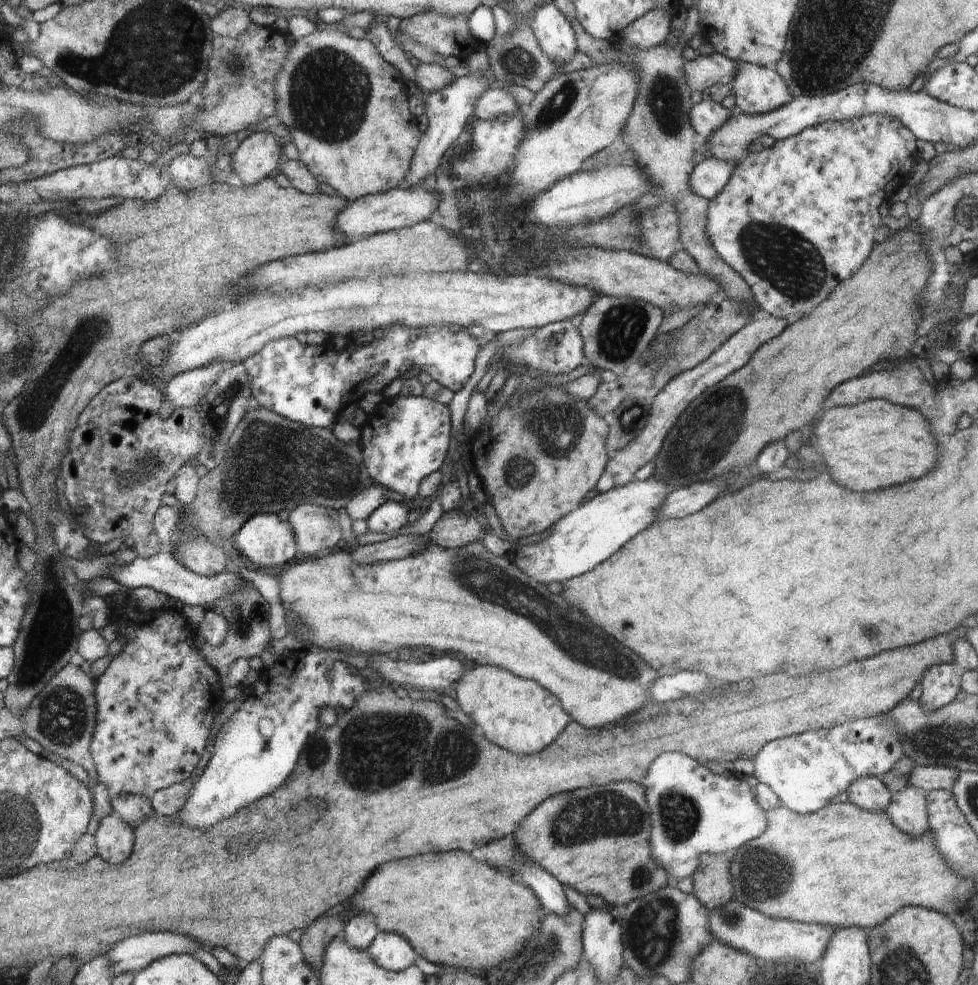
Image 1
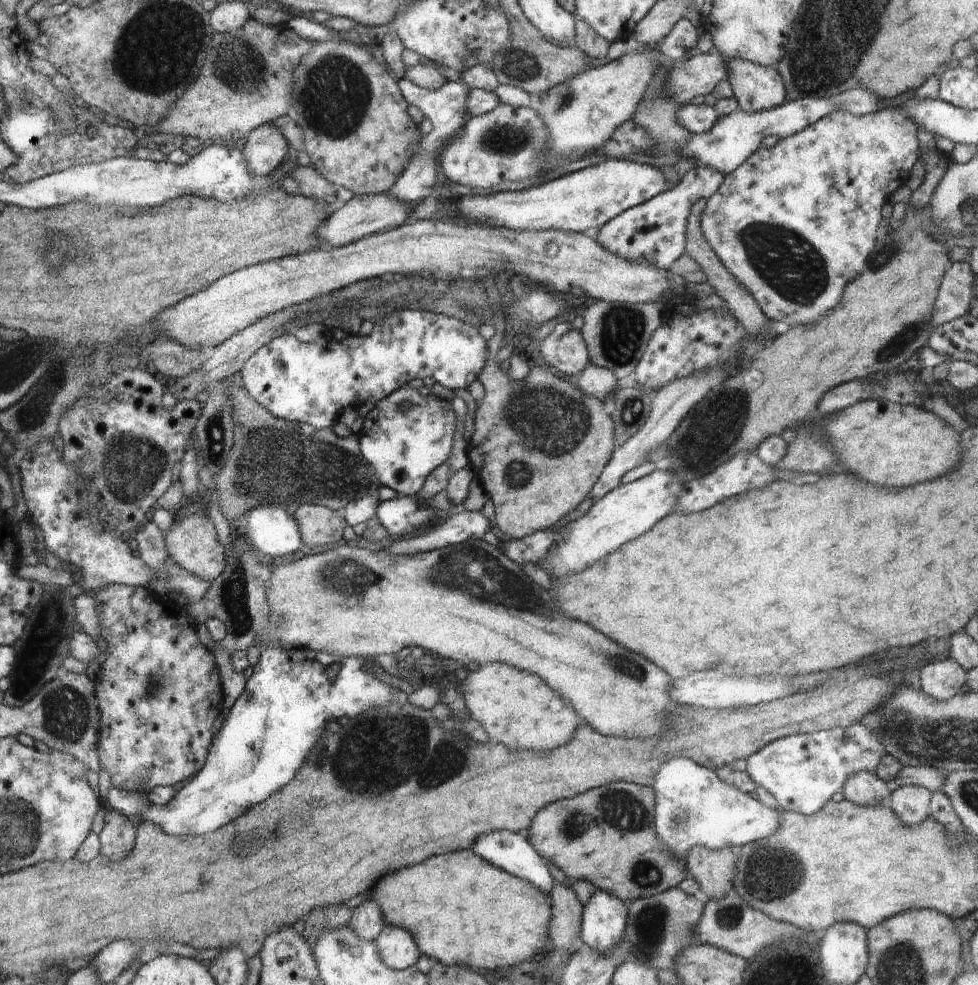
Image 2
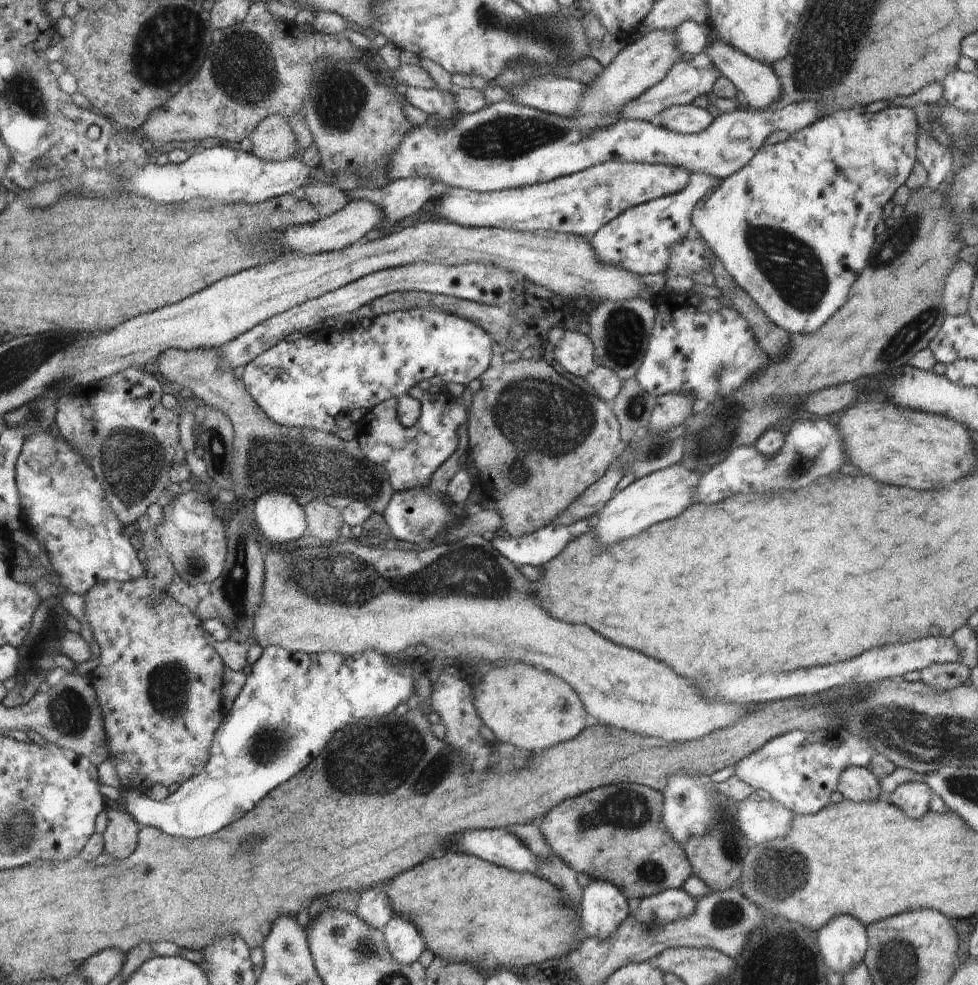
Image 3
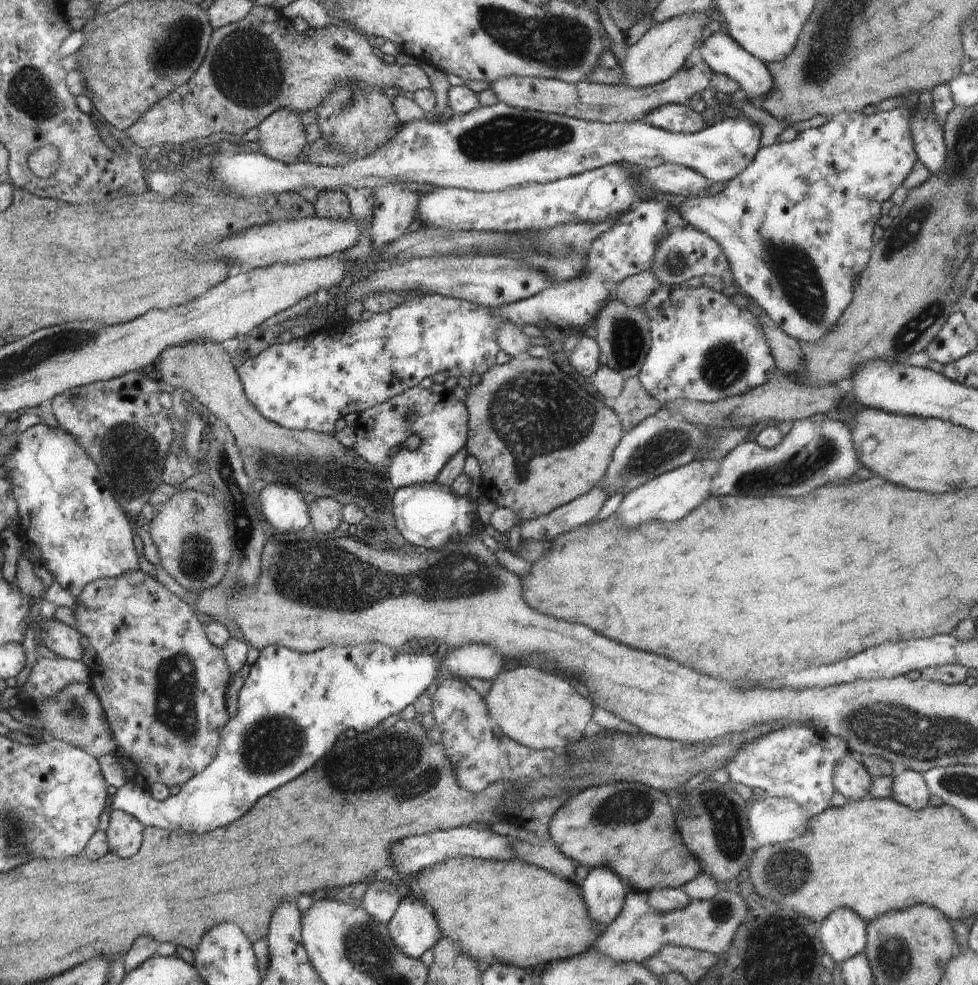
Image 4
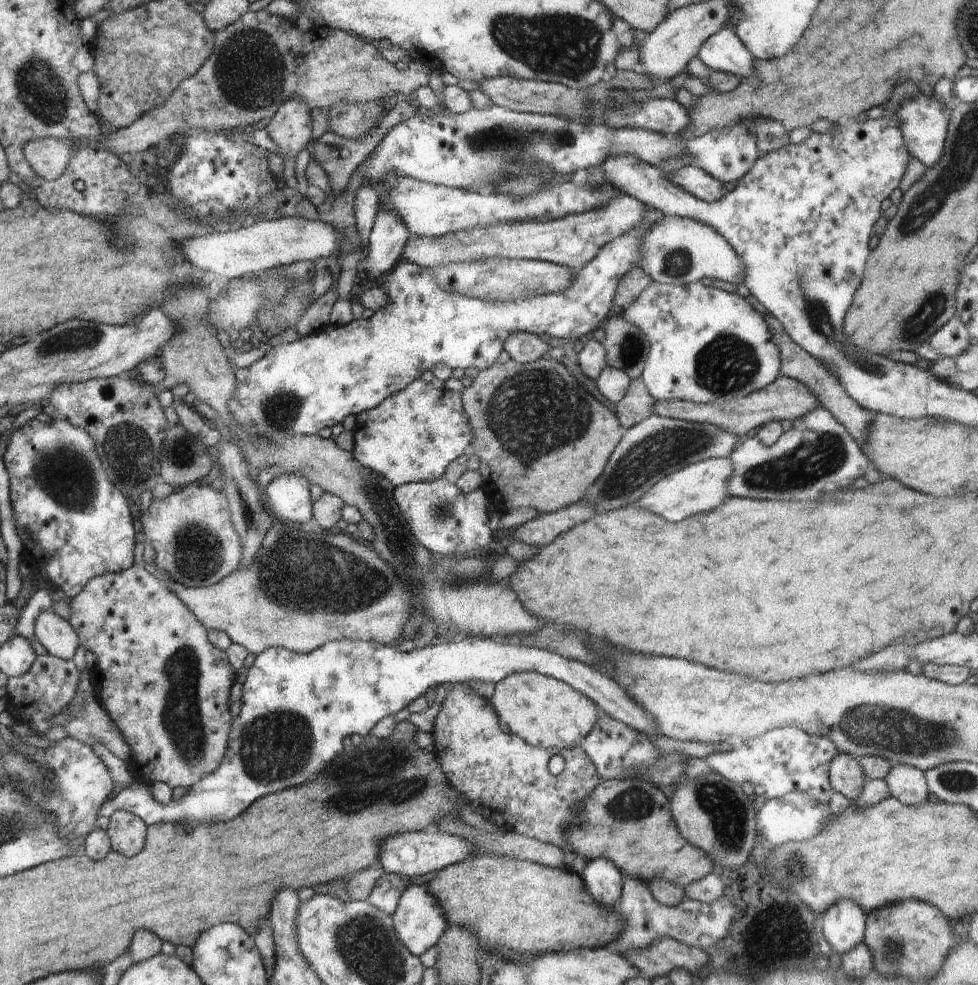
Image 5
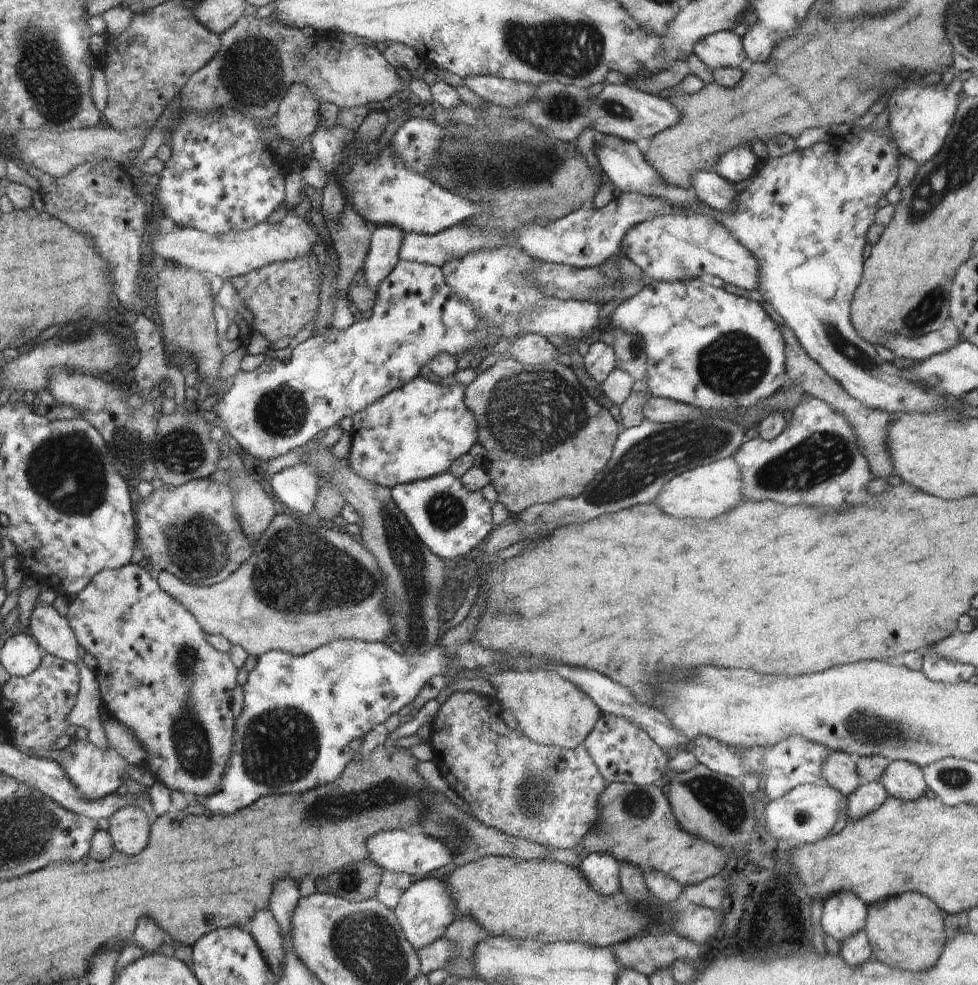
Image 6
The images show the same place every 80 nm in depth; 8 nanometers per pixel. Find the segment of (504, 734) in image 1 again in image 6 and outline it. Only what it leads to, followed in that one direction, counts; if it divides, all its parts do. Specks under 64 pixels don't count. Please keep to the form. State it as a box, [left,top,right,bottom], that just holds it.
[488,670,602,748]

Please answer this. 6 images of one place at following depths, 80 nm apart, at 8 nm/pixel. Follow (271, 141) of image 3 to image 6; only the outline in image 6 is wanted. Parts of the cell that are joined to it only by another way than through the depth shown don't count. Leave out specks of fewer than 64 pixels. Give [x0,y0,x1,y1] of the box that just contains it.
[276,82,321,146]

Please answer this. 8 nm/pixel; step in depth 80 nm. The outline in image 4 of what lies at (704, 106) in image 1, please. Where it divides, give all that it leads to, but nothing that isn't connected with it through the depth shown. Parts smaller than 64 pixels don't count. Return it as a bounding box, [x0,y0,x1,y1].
[642,104,708,133]

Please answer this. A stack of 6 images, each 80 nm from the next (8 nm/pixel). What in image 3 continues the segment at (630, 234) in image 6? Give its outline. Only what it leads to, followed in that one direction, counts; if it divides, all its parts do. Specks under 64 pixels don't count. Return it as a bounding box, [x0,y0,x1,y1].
[666,238,713,278]

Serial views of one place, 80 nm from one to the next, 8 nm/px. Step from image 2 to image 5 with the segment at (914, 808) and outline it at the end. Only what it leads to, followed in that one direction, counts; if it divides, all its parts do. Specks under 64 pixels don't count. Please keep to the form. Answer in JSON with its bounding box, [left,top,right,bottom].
[883,764,929,805]

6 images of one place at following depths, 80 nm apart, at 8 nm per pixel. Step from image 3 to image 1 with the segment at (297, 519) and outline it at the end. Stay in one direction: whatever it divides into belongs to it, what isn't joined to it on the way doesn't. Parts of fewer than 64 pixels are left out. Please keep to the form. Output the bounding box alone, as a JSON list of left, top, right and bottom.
[232,514,296,572]

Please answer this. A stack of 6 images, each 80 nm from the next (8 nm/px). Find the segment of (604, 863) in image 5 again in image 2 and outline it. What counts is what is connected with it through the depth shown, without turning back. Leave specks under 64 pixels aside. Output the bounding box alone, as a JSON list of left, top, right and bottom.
[583,889,628,954]

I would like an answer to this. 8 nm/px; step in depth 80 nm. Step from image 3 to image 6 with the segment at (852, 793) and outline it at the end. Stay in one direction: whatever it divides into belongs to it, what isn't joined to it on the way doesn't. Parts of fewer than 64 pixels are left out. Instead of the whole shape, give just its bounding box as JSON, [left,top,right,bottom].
[822,751,860,796]

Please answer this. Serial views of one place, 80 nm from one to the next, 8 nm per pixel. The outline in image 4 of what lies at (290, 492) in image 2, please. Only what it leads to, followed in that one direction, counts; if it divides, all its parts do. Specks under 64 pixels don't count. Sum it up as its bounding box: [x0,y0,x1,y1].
[154,339,431,556]

